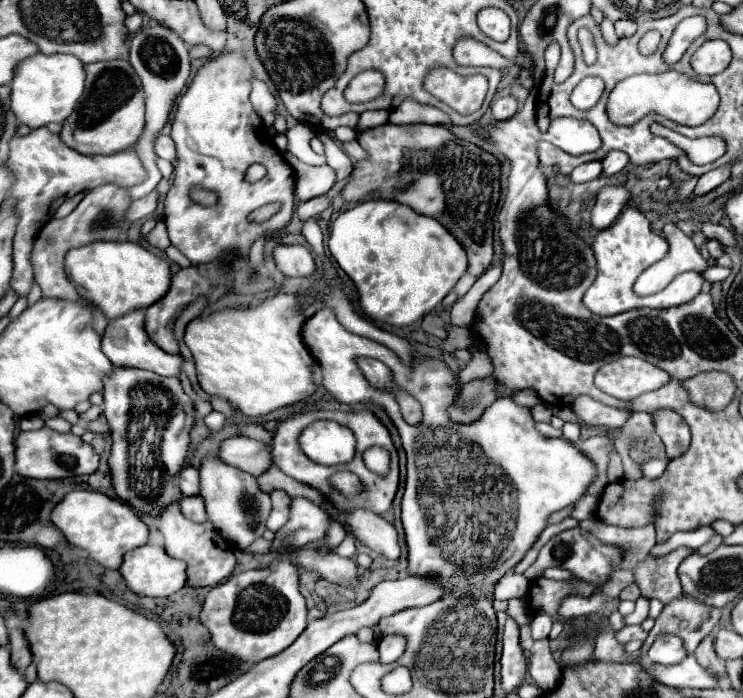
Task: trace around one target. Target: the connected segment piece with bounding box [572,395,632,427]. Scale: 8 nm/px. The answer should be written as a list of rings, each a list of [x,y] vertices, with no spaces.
[[[580,395],[572,403],[572,411],[592,425],[608,425],[608,427],[623,427],[632,412],[608,407],[588,395]]]

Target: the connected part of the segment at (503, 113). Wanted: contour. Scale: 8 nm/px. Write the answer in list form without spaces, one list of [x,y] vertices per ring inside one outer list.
[[[502,97],[502,99],[496,99],[492,103],[492,119],[494,121],[504,121],[504,119],[510,119],[516,111],[518,111],[518,103],[514,97]]]

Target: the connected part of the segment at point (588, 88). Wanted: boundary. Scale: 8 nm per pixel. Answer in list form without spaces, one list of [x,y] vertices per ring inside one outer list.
[[[586,77],[574,87],[570,101],[576,109],[588,111],[598,103],[602,93],[604,93],[604,81],[598,77]]]

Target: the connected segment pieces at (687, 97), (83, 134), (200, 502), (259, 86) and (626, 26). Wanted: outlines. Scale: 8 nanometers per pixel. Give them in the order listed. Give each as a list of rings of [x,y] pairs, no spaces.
[[[666,71],[660,75],[642,74],[620,81],[608,97],[606,111],[608,117],[618,125],[632,125],[648,113],[664,115],[676,123],[698,125],[714,115],[718,101],[720,97],[712,83],[702,83],[678,71]]]
[[[128,59],[86,65],[86,89],[76,111],[64,121],[62,141],[84,155],[110,155],[132,147],[144,131],[144,91]]]
[[[200,495],[182,497],[180,499],[180,509],[182,509],[184,517],[190,519],[190,521],[194,521],[194,523],[204,523],[208,519],[206,509],[204,509],[204,499]]]
[[[254,79],[252,81],[252,105],[256,109],[256,113],[264,119],[266,125],[272,125],[274,123],[274,109],[276,109],[276,99],[272,95],[272,91],[268,89],[266,83]]]
[[[632,19],[616,21],[616,35],[618,37],[628,37],[628,35],[634,35],[634,33],[636,33],[636,21],[632,21]]]

